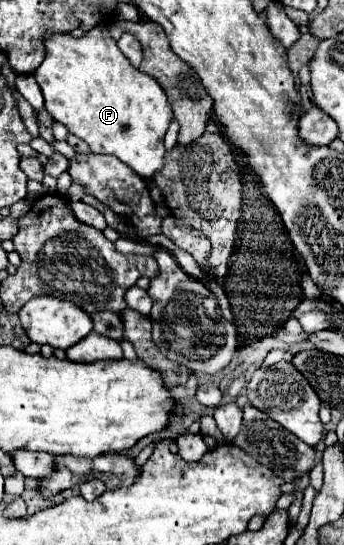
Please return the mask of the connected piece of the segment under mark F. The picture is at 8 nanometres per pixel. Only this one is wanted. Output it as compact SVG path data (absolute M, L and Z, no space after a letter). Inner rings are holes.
M105 25L87 31L83 37L51 35L45 41L47 55L33 73L43 89L45 109L63 123L69 133L81 137L93 153L107 153L121 159L143 179L163 169L163 137L173 121L173 111L161 85L129 65Z

